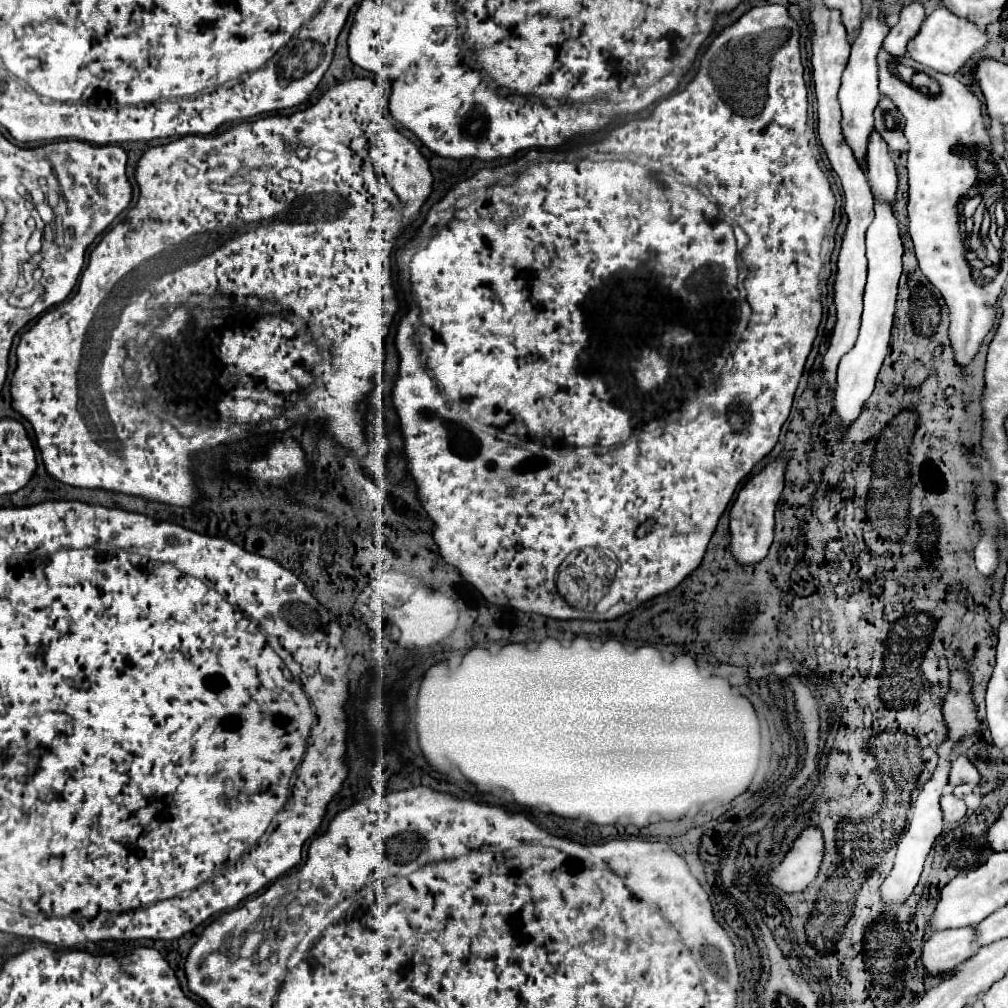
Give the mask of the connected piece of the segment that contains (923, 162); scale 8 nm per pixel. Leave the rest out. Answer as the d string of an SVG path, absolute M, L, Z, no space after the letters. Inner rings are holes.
M879 51L877 65L879 65L879 91L881 91L881 95L887 95L897 105L901 115L905 117L903 133L905 133L909 147L911 147L909 149L909 161L907 161L907 171L909 171L909 203L907 203L909 235L913 239L917 261L919 261L923 275L939 289L939 293L943 295L943 299L949 307L949 317L951 317L949 337L951 337L951 345L955 349L955 359L957 359L959 365L967 365L975 357L979 343L983 341L983 337L987 335L987 331L993 325L995 301L997 301L997 297L1003 289L1003 283L1005 283L1005 279L993 279L987 285L977 285L973 281L971 267L965 259L963 239L961 239L961 233L959 233L957 203L977 183L977 175L979 175L979 171L977 171L977 149L987 149L991 153L991 143L989 143L985 123L983 123L983 115L981 115L981 101L963 83L959 83L953 75L937 73L933 69L927 69L927 67L915 63L913 59L907 59L907 57L895 59L887 51ZM889 63L903 63L903 65L913 67L915 71L927 73L929 77L933 77L939 83L939 87L941 87L939 95L923 95L921 91L917 91L909 83L901 81L899 77L895 77L889 71ZM969 149L973 149L975 153L969 155L967 153Z

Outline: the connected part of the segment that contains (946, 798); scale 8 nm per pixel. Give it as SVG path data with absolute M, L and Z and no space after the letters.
M945 793L941 797L941 809L945 821L960 823L966 819L967 807L962 799L957 799L951 793Z

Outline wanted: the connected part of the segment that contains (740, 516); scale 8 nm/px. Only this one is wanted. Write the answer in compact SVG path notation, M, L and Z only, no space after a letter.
M779 457L777 461L769 463L759 475L745 483L739 491L731 511L729 511L729 533L731 533L731 553L741 563L741 567L761 563L767 557L767 551L773 543L773 513L783 491L783 471L785 461Z

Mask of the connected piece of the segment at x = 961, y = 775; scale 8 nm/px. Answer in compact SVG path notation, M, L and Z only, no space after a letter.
M959 755L957 761L953 763L947 785L953 789L955 785L961 785L961 783L969 783L969 785L979 783L979 773L977 773L975 765L969 761L969 757L965 757L965 755Z

